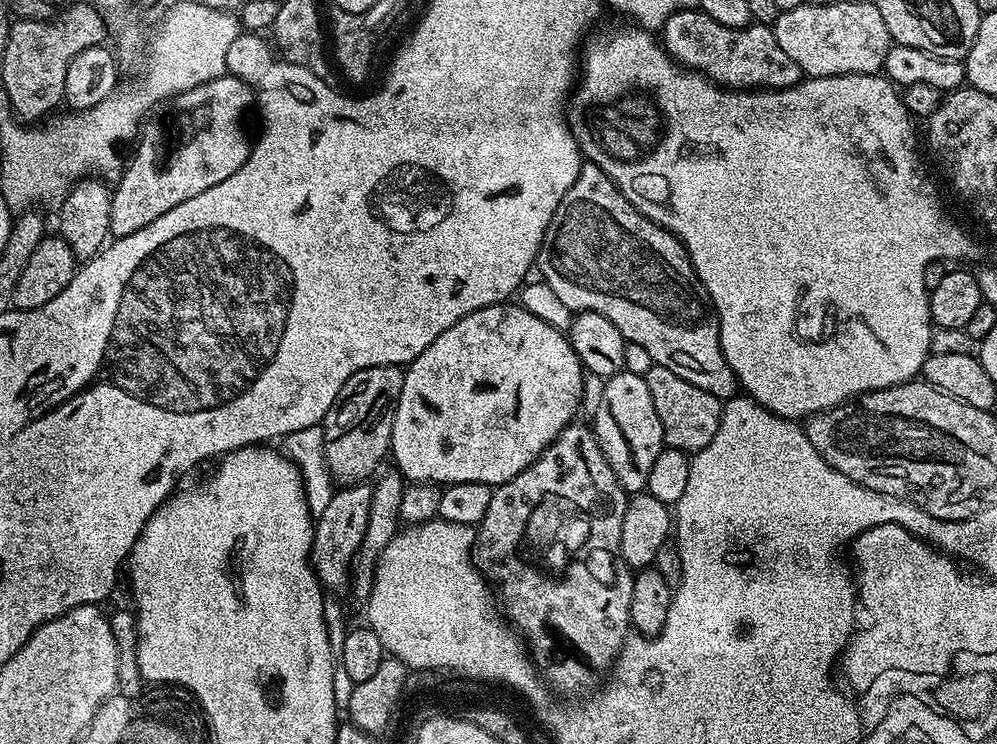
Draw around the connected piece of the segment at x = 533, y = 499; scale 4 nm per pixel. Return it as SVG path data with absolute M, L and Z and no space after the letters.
M573 422L565 426L558 434L558 438L554 438L552 445L530 467L493 491L490 506L486 510L486 518L482 518L482 522L476 528L474 563L494 589L507 623L526 641L530 649L530 659L536 665L541 677L549 685L552 683L564 696L587 697L601 687L602 677L616 663L616 657L619 656L620 649L624 647L624 642L630 635L632 581L628 578L623 580L619 570L616 569L622 538L622 518L626 514L630 496L618 482L614 470L610 470L610 462L606 462L591 427L587 423L580 423Z

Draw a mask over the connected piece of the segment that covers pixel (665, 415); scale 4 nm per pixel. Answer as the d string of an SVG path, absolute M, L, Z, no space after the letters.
M653 364L643 377L647 388L650 390L650 399L654 401L654 410L658 410L658 422L662 422L665 445L669 449L687 454L695 454L702 451L706 446L710 446L710 438L714 438L714 434L718 434L721 400L714 394L702 390L702 386L694 386L694 382L686 382L686 378L678 378L678 374L666 370L666 366Z

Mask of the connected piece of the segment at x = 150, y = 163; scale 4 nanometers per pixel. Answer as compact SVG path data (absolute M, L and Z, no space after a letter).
M231 74L214 78L202 86L194 86L167 101L159 109L160 116L153 115L143 125L138 136L140 149L133 154L129 164L127 161L126 167L115 181L116 188L114 184L111 189L111 235L118 237L134 234L134 230L142 230L142 226L150 226L154 218L174 210L174 206L182 206L182 202L195 198L197 194L203 194L206 190L210 190L210 186L218 186L218 182L226 182L230 174L237 172L248 161L250 136L248 140L248 128L244 125L244 115L247 114L248 107L253 107L253 104L252 87L246 81L239 80L237 76Z

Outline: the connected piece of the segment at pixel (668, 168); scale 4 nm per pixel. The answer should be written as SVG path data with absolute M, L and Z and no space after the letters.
M639 26L632 28L616 28L613 32L600 32L592 41L587 44L582 52L582 71L578 76L578 83L573 87L566 105L566 115L568 117L568 129L572 131L572 136L580 148L583 159L589 164L598 166L607 174L610 179L618 186L629 202L646 218L653 220L658 226L665 228L667 232L672 232L683 242L684 249L688 251L690 262L702 282L702 286L708 295L708 302L716 314L718 330L720 331L720 349L736 375L736 383L747 395L761 404L766 410L770 410L775 416L784 416L788 420L797 422L812 416L815 412L824 412L827 408L833 408L839 404L845 404L847 400L854 396L861 396L863 392L873 392L882 390L890 386L904 384L908 380L917 379L923 373L924 363L932 350L932 334L934 325L930 314L930 302L928 301L929 288L926 286L926 266L935 260L945 262L964 262L960 260L972 260L976 256L976 248L972 245L972 240L948 217L948 212L944 209L944 204L940 201L940 192L936 189L934 181L928 177L928 172L924 169L924 164L920 161L920 152L916 149L916 124L912 121L912 116L908 113L908 108L904 105L904 100L899 96L897 85L893 84L887 76L877 74L842 74L841 76L813 76L801 79L800 83L789 88L770 88L767 90L733 90L722 88L715 84L713 80L702 75L701 72L694 72L691 68L683 68L677 64L668 51L665 50L661 41L657 39L651 31L644 31Z

